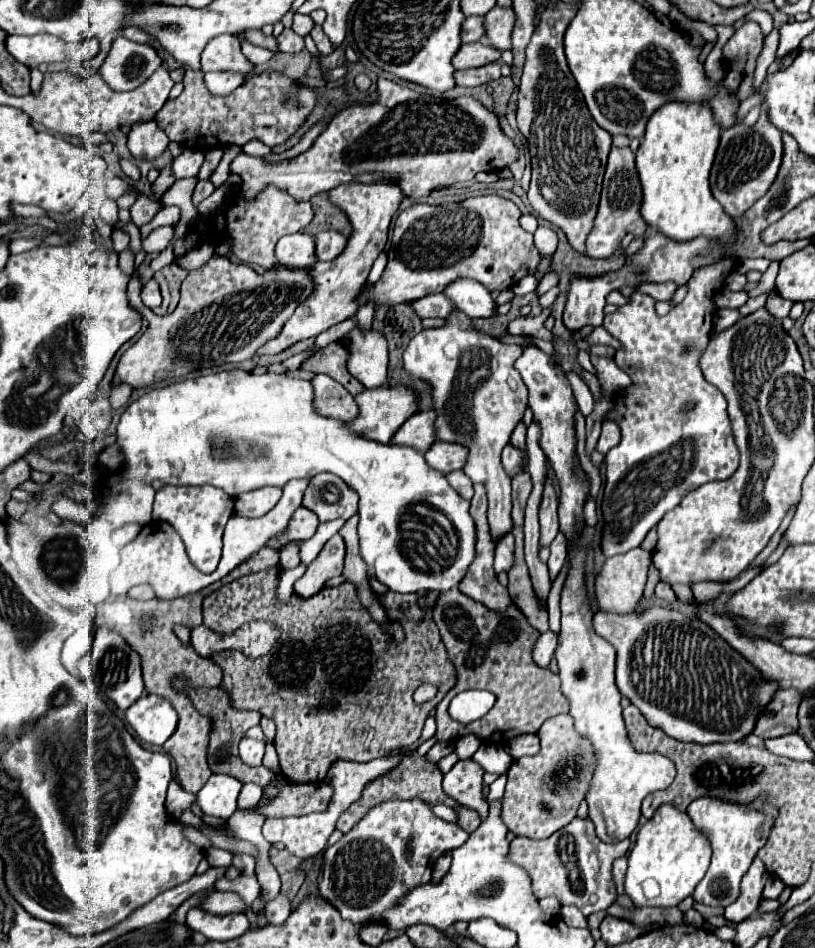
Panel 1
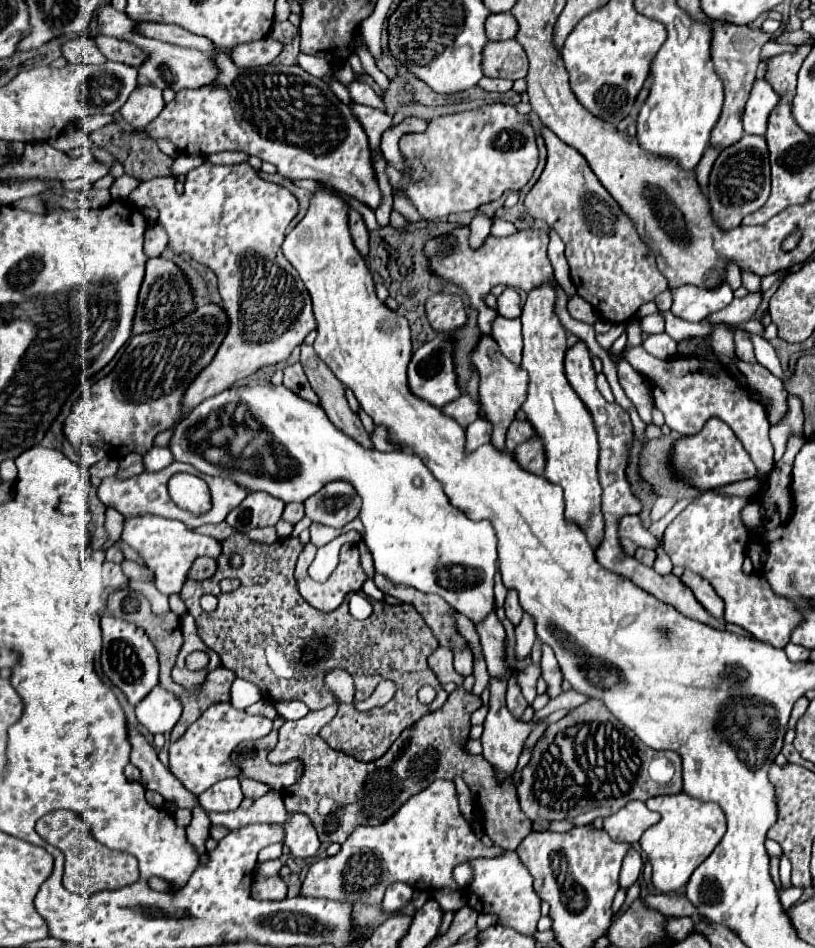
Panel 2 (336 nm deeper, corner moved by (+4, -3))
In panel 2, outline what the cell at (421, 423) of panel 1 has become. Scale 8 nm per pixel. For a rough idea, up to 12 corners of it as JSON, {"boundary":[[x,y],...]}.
{"boundary":[[468,395],[444,405],[442,413],[466,429],[478,419],[478,405]]}

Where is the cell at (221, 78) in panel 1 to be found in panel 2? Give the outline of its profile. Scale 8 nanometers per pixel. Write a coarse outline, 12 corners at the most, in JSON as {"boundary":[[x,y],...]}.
{"boundary":[[272,37],[238,45],[228,55],[238,67],[272,63],[282,43]]}

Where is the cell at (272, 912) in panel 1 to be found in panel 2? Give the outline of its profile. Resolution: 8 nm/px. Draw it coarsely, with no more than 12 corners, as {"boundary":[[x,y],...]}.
{"boundary":[[278,875],[254,877],[252,897],[286,899],[286,883]]}

